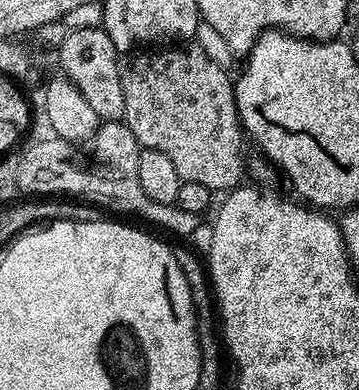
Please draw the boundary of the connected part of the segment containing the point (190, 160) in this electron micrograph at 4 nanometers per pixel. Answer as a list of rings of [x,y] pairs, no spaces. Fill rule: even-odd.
[[[183,43],[178,47],[155,47],[150,51],[135,51],[120,60],[121,91],[125,91],[123,121],[129,131],[133,131],[140,147],[161,151],[161,155],[172,161],[173,167],[177,167],[180,181],[202,183],[212,191],[230,191],[244,180],[243,173],[245,177],[245,134],[239,124],[239,112],[235,106],[233,77],[201,46],[195,44]]]

